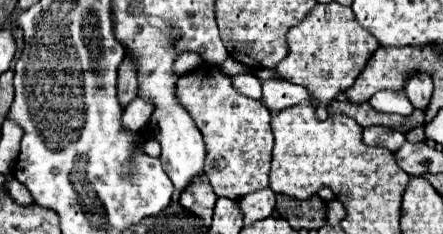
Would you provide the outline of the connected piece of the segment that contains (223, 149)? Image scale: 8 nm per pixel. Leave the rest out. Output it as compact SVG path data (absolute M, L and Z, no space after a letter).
M199 64L189 74L183 74L179 78L177 98L205 138L205 174L209 176L217 196L237 200L243 198L243 194L269 188L269 164L273 150L271 112L259 100L237 92L231 76L211 64Z

